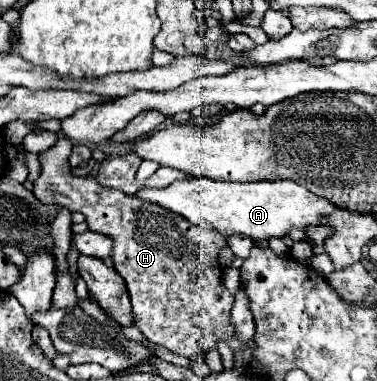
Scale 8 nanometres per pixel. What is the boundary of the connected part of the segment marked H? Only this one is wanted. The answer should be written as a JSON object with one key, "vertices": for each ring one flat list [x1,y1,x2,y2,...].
{"vertices":[[62,136,56,142,56,146,38,156,42,164,42,174,34,182,32,192,44,204,58,204,66,206,70,212,82,212,86,216,88,230,112,238,114,248,110,258,114,260,116,272,124,278,128,286,132,298,132,310,136,314,136,328,146,336,146,340,186,358,190,354,196,354,198,350,214,350,220,340,228,342,232,352,240,352,242,342,238,342,234,326,230,322,230,310,234,298,222,284,222,270,218,270,218,252,226,246,226,238,218,234,212,226,196,226,192,222,186,222,186,218,182,218,180,214,162,210,152,202,142,202,142,198,128,196,116,188,106,188,94,176,74,176,69,170,66,156,70,154,70,150,72,142]]}

